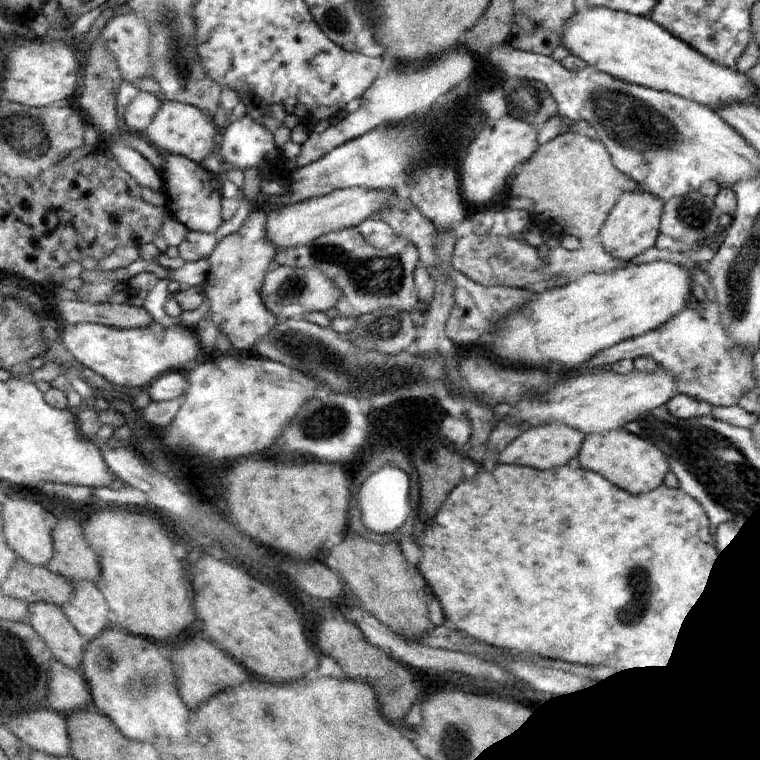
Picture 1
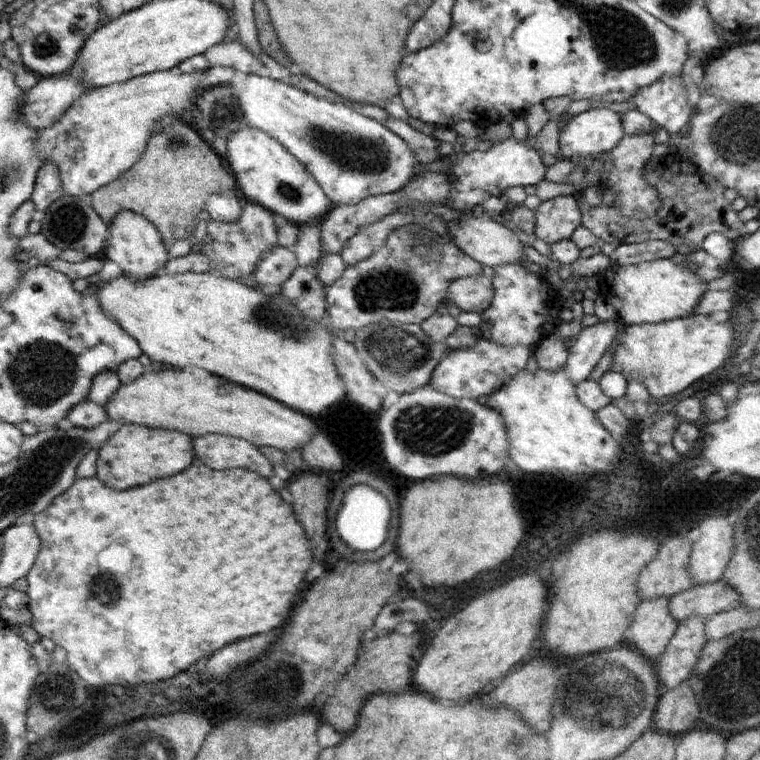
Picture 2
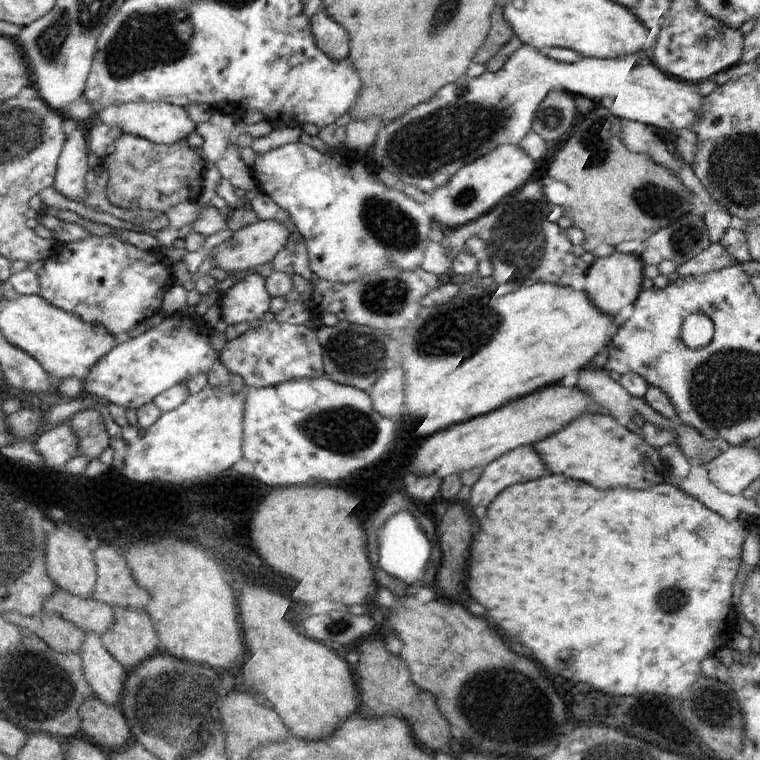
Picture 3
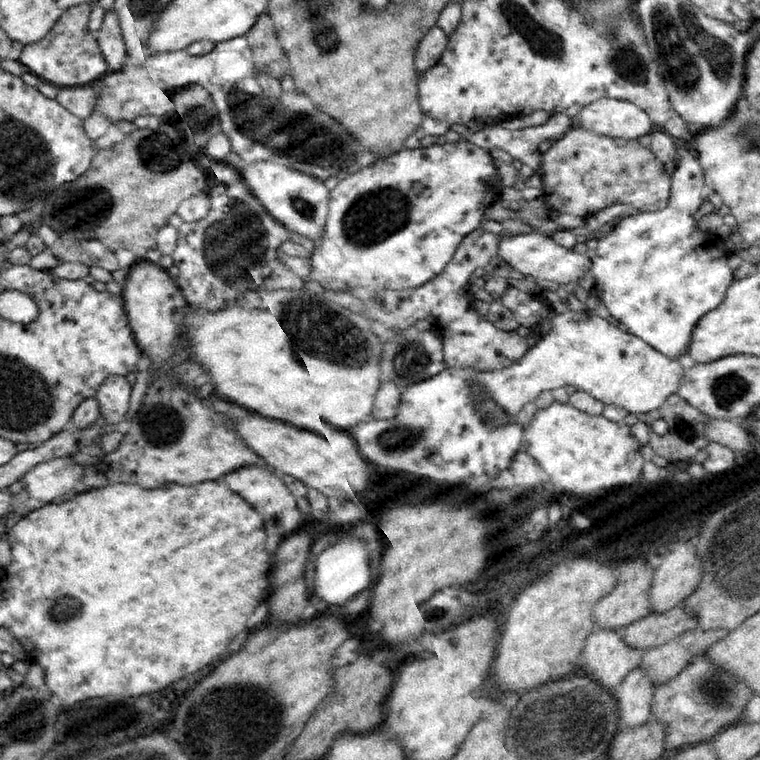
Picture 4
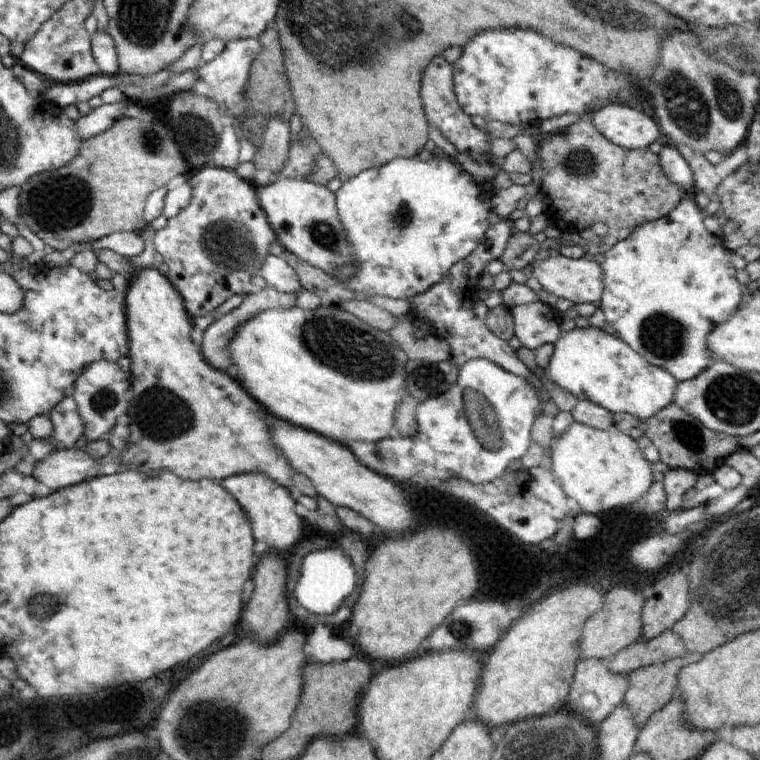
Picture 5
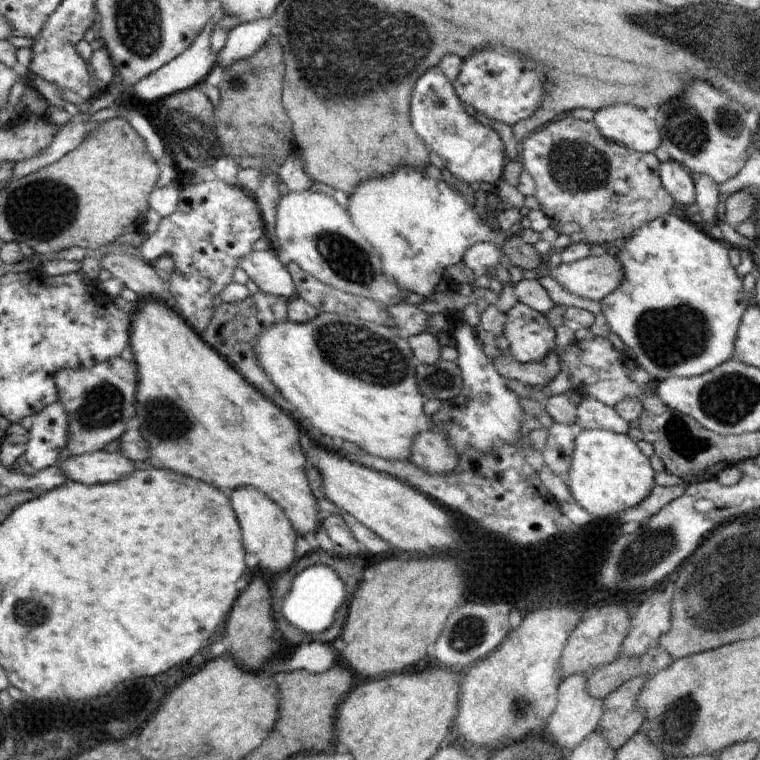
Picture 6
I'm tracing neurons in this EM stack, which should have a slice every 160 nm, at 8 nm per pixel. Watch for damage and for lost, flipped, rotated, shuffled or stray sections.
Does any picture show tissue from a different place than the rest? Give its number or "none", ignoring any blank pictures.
none

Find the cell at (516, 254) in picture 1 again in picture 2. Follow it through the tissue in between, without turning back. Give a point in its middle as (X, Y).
(281, 262)

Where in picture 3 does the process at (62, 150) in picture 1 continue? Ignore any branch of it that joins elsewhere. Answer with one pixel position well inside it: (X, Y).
(8, 153)

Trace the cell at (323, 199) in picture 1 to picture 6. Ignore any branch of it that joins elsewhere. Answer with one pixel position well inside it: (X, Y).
(595, 278)

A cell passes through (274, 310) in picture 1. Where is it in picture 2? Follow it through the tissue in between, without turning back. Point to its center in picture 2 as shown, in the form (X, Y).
(473, 294)

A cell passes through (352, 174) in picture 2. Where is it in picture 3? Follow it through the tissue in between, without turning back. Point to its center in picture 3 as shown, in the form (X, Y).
(465, 120)

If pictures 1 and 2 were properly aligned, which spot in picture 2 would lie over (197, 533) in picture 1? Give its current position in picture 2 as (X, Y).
(562, 533)

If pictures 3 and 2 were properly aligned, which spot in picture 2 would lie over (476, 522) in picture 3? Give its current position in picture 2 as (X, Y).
(278, 514)

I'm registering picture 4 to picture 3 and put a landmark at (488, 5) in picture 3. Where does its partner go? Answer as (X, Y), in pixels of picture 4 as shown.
(271, 3)

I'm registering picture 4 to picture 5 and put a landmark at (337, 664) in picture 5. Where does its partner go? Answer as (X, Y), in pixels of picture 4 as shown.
(342, 674)

